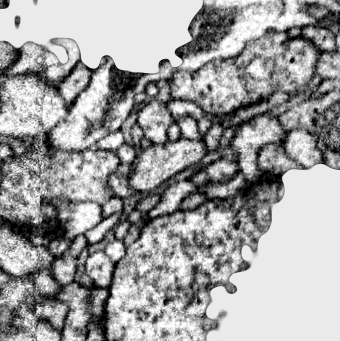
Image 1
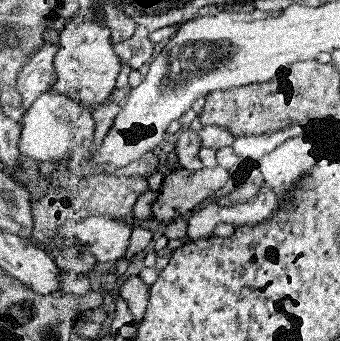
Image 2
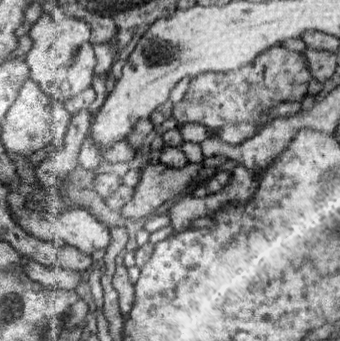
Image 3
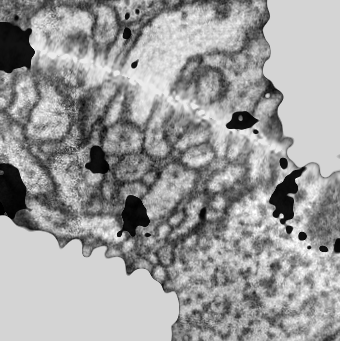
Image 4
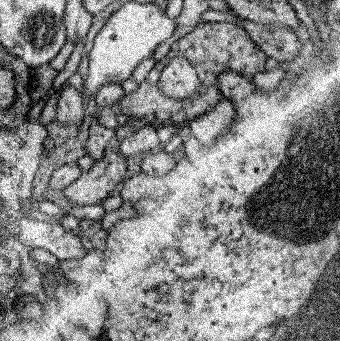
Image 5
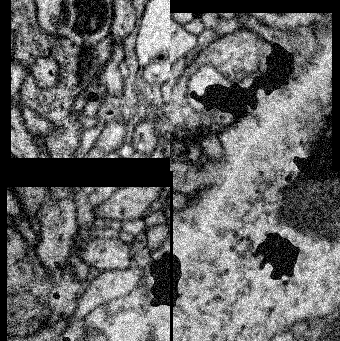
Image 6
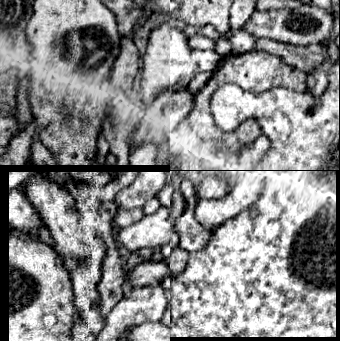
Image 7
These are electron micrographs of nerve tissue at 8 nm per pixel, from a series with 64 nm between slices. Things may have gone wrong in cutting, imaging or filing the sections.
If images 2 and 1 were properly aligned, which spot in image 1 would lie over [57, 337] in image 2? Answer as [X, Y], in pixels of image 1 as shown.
[25, 313]

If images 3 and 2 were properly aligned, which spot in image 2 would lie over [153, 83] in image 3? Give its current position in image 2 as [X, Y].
[176, 90]

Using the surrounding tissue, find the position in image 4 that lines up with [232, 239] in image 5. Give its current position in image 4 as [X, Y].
[286, 260]

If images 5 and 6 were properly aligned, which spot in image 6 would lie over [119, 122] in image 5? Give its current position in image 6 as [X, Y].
[165, 106]

